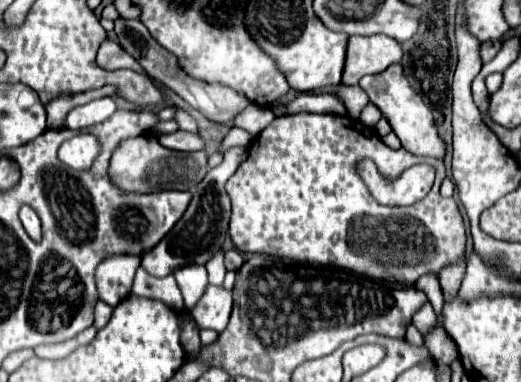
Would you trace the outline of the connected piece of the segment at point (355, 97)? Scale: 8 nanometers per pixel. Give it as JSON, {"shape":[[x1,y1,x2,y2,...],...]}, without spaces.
{"shape":[[339,84,335,90,335,96,345,104,349,116,359,118,359,112,369,104,367,94,361,90,361,86,347,86,347,84]]}

